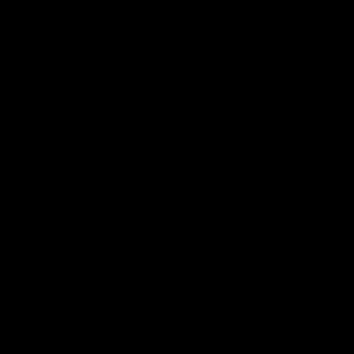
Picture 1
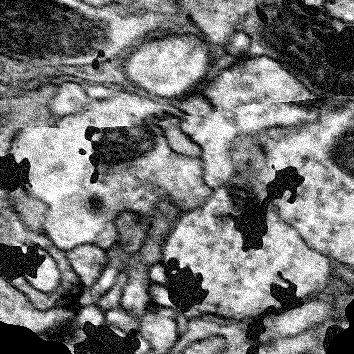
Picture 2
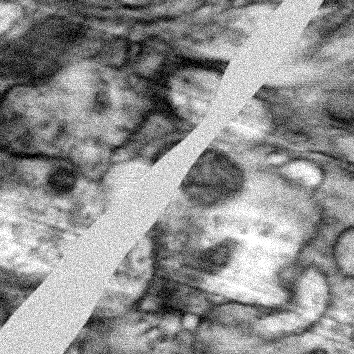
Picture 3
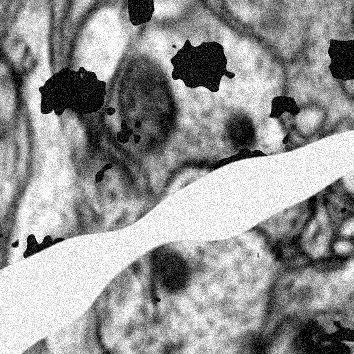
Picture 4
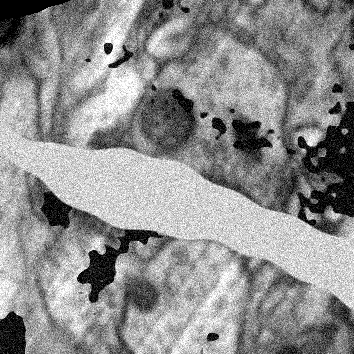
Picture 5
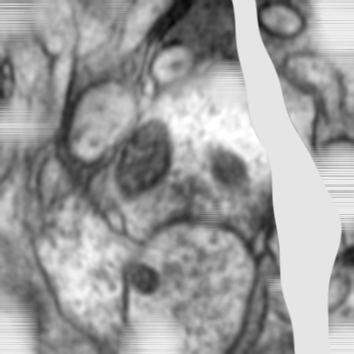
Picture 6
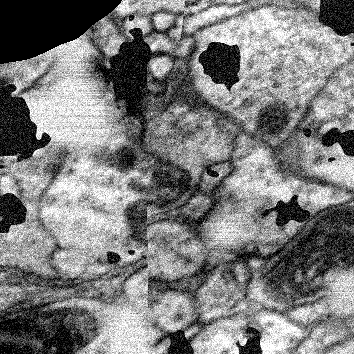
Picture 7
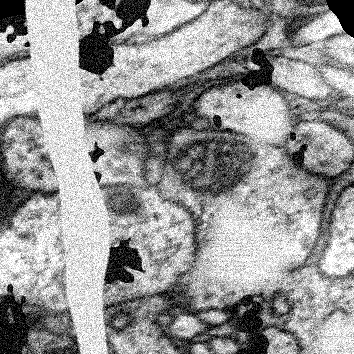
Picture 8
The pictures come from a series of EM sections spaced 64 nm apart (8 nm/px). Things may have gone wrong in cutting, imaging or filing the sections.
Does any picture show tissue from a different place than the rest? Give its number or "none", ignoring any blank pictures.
none

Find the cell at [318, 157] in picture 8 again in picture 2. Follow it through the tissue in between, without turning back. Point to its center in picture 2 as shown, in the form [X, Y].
[68, 98]

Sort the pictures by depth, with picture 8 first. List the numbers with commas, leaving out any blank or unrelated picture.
8, 4, 5, 6, 3, 7, 2

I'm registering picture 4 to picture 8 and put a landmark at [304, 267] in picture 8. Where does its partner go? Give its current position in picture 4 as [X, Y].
[281, 74]

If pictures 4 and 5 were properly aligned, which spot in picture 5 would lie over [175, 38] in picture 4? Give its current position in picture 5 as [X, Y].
[190, 67]

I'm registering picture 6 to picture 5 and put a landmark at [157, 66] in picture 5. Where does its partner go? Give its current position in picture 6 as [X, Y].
[155, 93]

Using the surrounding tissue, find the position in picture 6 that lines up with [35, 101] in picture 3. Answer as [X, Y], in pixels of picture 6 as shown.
[72, 292]

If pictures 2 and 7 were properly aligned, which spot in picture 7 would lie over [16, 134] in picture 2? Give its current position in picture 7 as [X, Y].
[49, 233]

